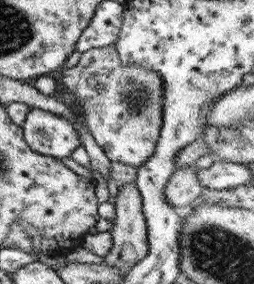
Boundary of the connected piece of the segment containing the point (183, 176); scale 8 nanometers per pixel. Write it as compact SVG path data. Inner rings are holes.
M192 165L178 167L168 176L163 194L170 207L174 208L185 203L190 205L201 194L202 187L195 169L196 167Z

